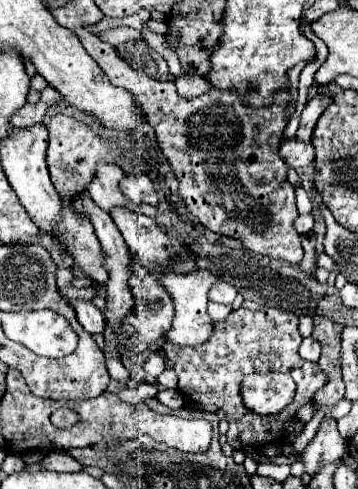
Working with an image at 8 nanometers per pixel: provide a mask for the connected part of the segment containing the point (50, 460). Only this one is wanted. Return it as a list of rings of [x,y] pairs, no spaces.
[[[48,453],[42,459],[42,465],[48,467],[50,471],[58,471],[58,473],[74,473],[74,471],[82,471],[82,463],[78,463],[76,459],[72,459],[68,453]]]

